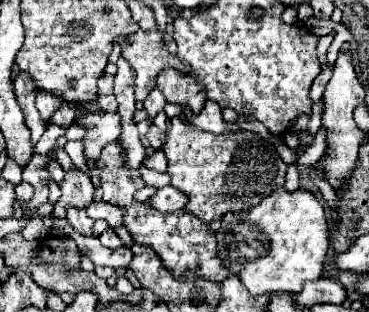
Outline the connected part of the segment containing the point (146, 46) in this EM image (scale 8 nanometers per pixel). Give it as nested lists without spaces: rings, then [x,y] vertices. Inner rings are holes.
[[[138,30],[130,36],[120,36],[118,44],[122,50],[122,58],[126,58],[136,72],[136,86],[134,86],[134,94],[138,96],[136,100],[145,100],[150,90],[156,88],[156,76],[164,68],[176,68],[182,74],[188,72],[188,66],[184,66],[178,60],[178,56],[172,56],[164,48],[158,30],[152,32]]]

